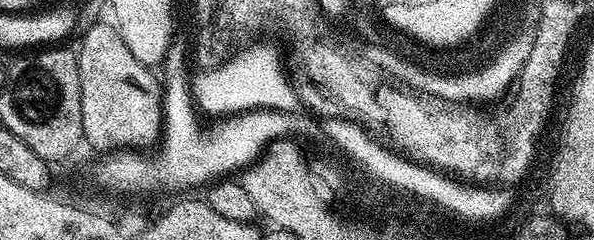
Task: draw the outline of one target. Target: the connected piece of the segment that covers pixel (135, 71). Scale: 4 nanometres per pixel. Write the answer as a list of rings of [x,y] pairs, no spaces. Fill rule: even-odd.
[[[114,24],[89,26],[77,48],[77,60],[81,83],[82,140],[91,144],[90,148],[95,151],[143,151],[146,145],[154,146],[160,140],[163,128],[161,81],[156,74],[155,77],[151,74],[154,72],[148,66],[139,62],[129,47],[125,47],[125,39],[121,39]]]

